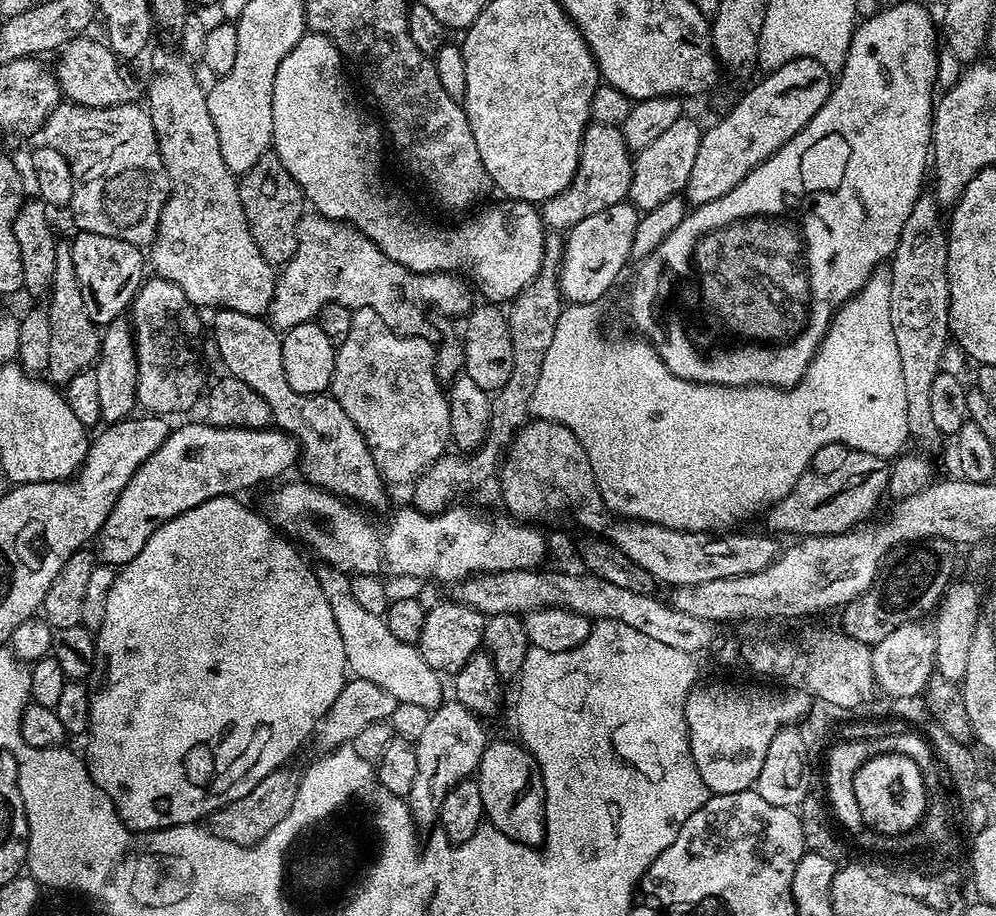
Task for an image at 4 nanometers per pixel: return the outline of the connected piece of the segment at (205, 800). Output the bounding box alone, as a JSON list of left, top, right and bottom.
[86,495,348,832]

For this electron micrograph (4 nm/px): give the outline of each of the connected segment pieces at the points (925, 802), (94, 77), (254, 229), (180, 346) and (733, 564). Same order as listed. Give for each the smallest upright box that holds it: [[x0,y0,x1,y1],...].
[[854,752,930,837],[54,34,138,108],[239,150,306,266],[130,275,206,413],[614,520,778,585]]

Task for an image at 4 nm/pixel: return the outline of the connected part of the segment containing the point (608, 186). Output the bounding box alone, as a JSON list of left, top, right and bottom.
[542,123,634,229]

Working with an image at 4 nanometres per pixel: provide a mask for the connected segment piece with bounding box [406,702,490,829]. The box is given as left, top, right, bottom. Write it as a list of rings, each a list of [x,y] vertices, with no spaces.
[[[459,702],[441,703],[429,715],[426,731],[414,742],[418,770],[414,774],[414,786],[410,786],[406,803],[412,819],[421,829],[435,825],[440,819],[442,798],[450,794],[455,784],[469,779],[479,769],[480,759],[490,743],[490,735],[484,729],[485,721]]]

